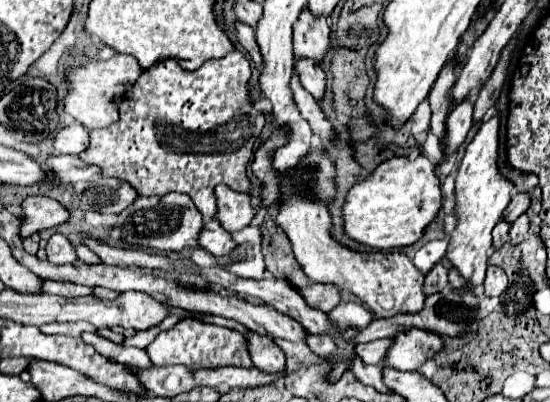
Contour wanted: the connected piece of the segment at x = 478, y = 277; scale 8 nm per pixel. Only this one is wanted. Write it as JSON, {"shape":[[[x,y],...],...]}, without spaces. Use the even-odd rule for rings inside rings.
{"shape":[[[498,116],[490,118],[490,122],[482,124],[474,140],[468,144],[462,164],[456,174],[456,188],[454,188],[454,216],[456,226],[448,238],[446,258],[464,278],[466,286],[476,288],[484,282],[488,254],[492,252],[492,228],[500,222],[504,208],[512,198],[512,182],[500,176],[498,166]]]}

